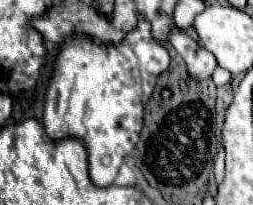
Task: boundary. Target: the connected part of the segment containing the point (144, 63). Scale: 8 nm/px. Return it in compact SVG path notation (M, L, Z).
M139 18L139 26L127 34L121 46L95 44L89 36L75 36L71 40L65 40L57 56L55 72L45 96L43 128L47 138L53 142L63 138L81 140L87 150L89 176L93 184L99 188L111 186L123 158L133 152L139 140L139 132L143 128L143 106L155 88L157 76L167 68L169 68L169 54L163 48L163 44L151 36L149 22L143 18Z

